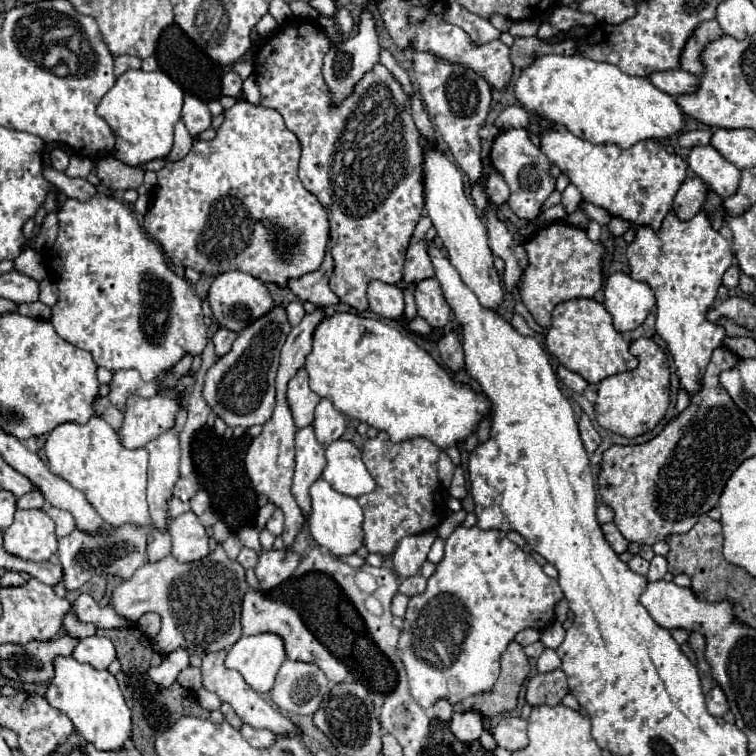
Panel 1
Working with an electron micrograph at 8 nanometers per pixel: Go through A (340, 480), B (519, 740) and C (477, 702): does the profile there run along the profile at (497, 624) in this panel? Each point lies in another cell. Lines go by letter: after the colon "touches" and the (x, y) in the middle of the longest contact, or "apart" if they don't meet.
A: apart
B: apart
C: touches (497, 678)

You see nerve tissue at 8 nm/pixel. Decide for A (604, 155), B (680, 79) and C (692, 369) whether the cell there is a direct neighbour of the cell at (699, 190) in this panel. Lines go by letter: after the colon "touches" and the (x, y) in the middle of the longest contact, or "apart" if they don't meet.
A: touches (677, 191)
B: apart
C: touches (682, 219)

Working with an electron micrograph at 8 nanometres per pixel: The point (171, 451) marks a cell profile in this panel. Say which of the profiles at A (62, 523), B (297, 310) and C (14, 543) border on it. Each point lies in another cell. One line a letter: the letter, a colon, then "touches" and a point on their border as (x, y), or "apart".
A: apart
B: apart
C: apart

